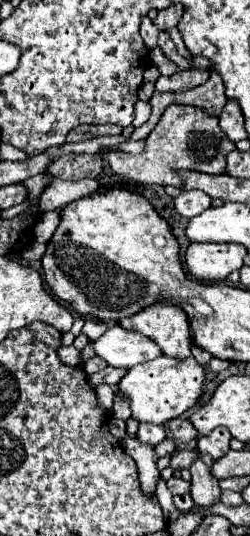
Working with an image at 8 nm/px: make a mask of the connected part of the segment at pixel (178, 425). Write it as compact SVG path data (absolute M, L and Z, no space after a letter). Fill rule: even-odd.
M174 418L168 422L168 428L170 428L170 434L172 438L178 442L178 444L186 444L190 440L196 440L200 434L198 430L192 426L192 422L188 420L182 420L182 418Z

